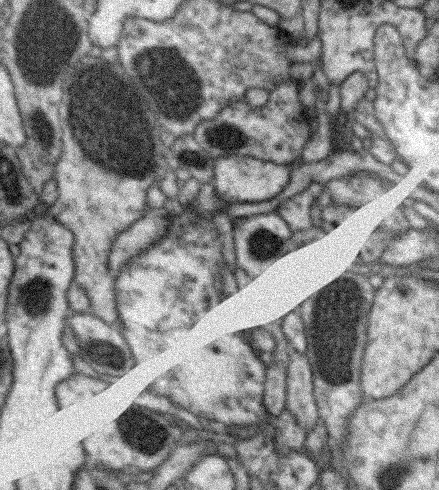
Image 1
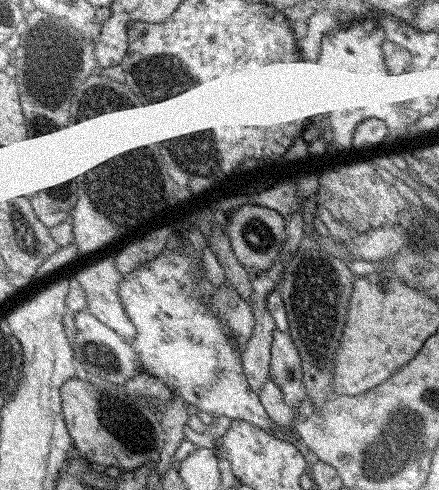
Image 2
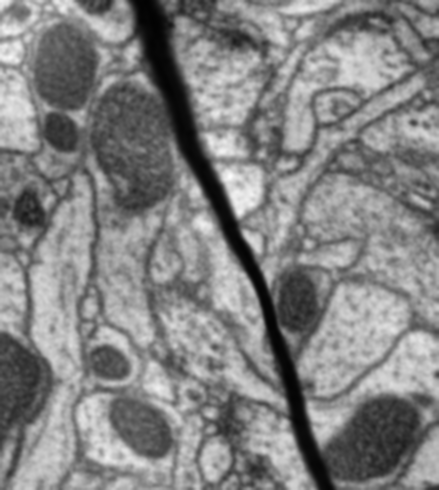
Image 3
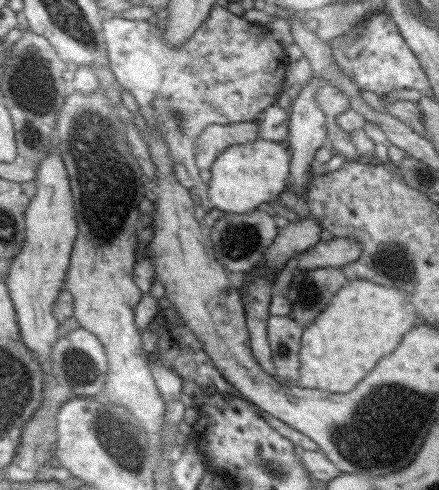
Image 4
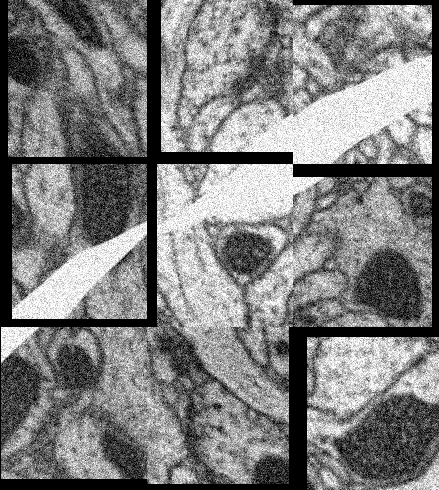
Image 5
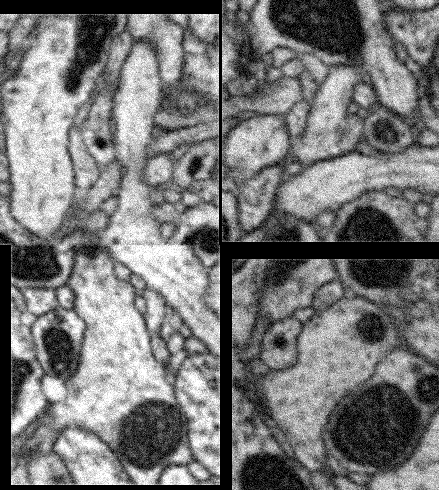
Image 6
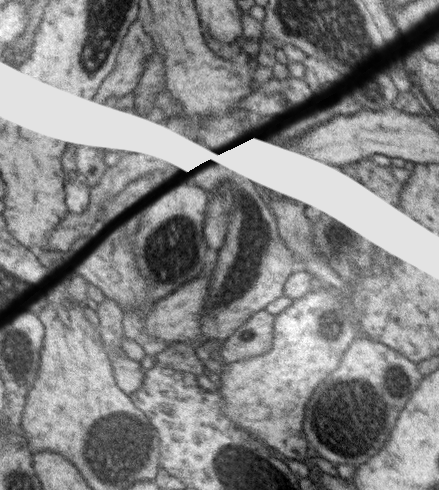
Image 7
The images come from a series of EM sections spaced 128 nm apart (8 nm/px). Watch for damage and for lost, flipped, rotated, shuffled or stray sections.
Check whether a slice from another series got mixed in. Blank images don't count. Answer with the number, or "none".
none

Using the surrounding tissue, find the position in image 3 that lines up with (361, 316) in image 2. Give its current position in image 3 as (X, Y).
(345, 314)

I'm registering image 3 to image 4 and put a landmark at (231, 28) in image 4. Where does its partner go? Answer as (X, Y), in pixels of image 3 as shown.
(196, 40)

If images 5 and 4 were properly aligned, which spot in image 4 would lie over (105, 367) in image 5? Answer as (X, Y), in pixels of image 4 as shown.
(97, 366)

